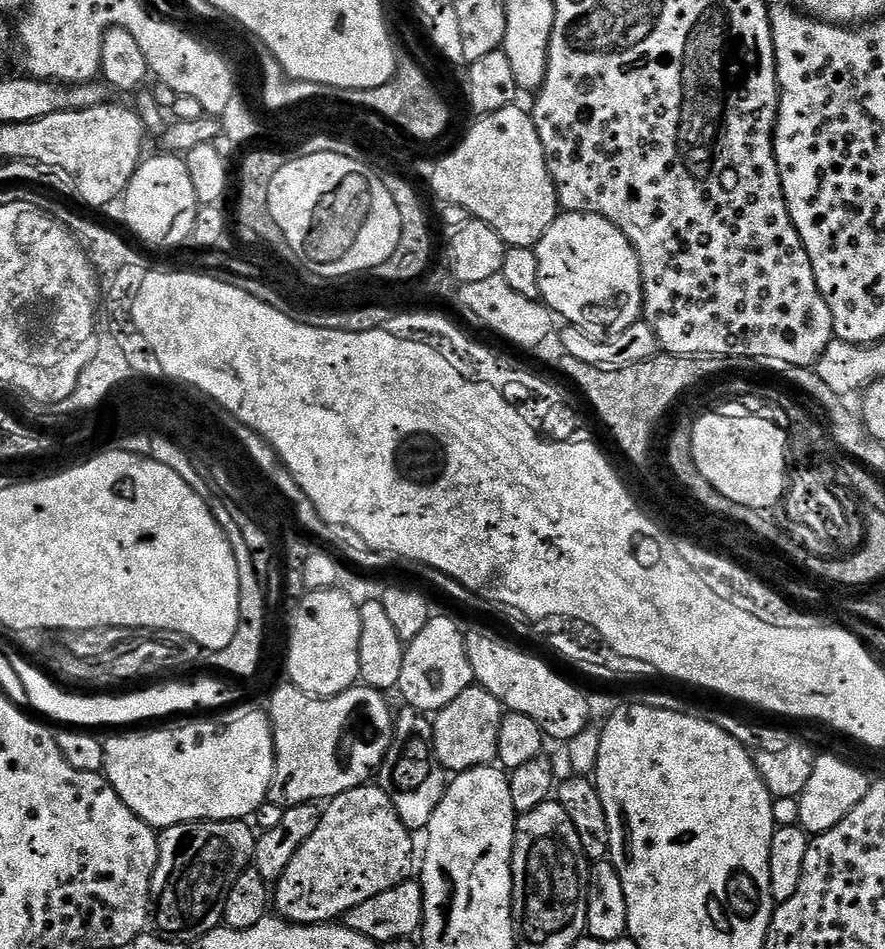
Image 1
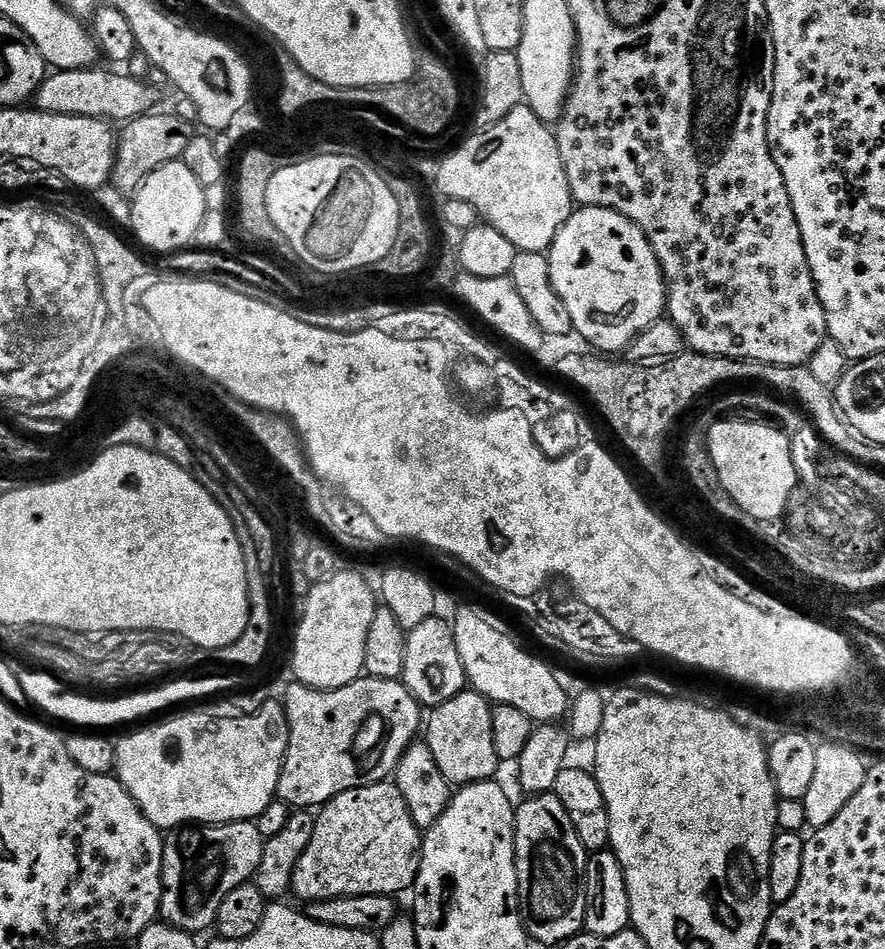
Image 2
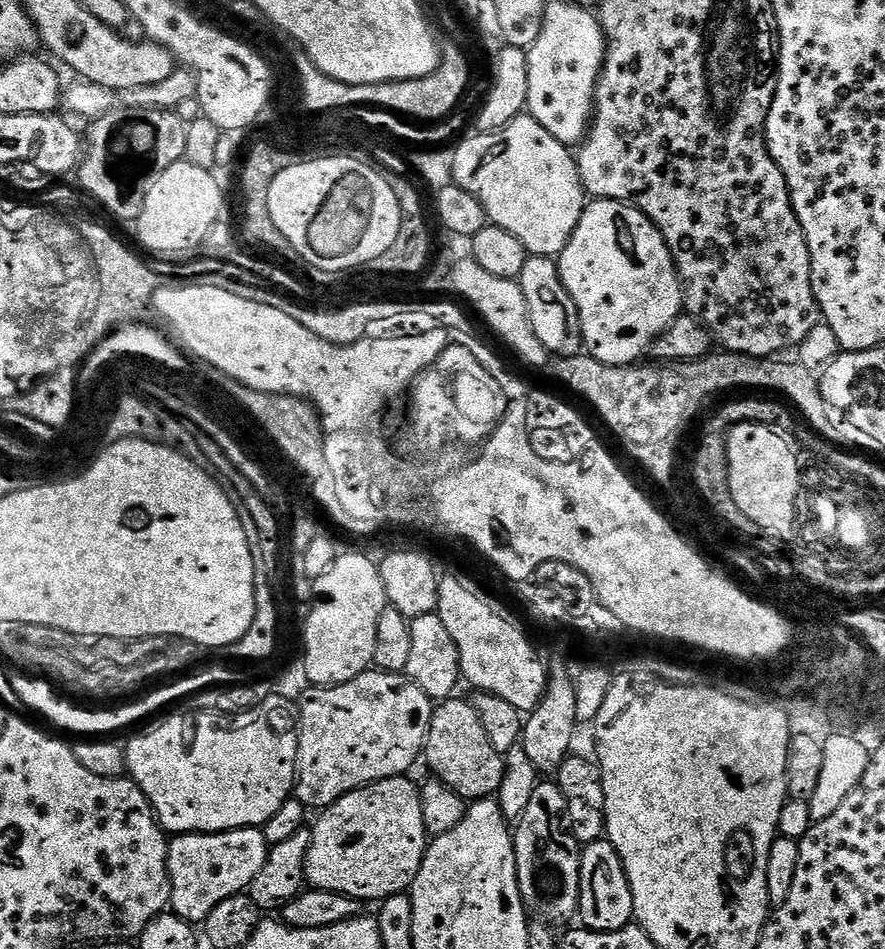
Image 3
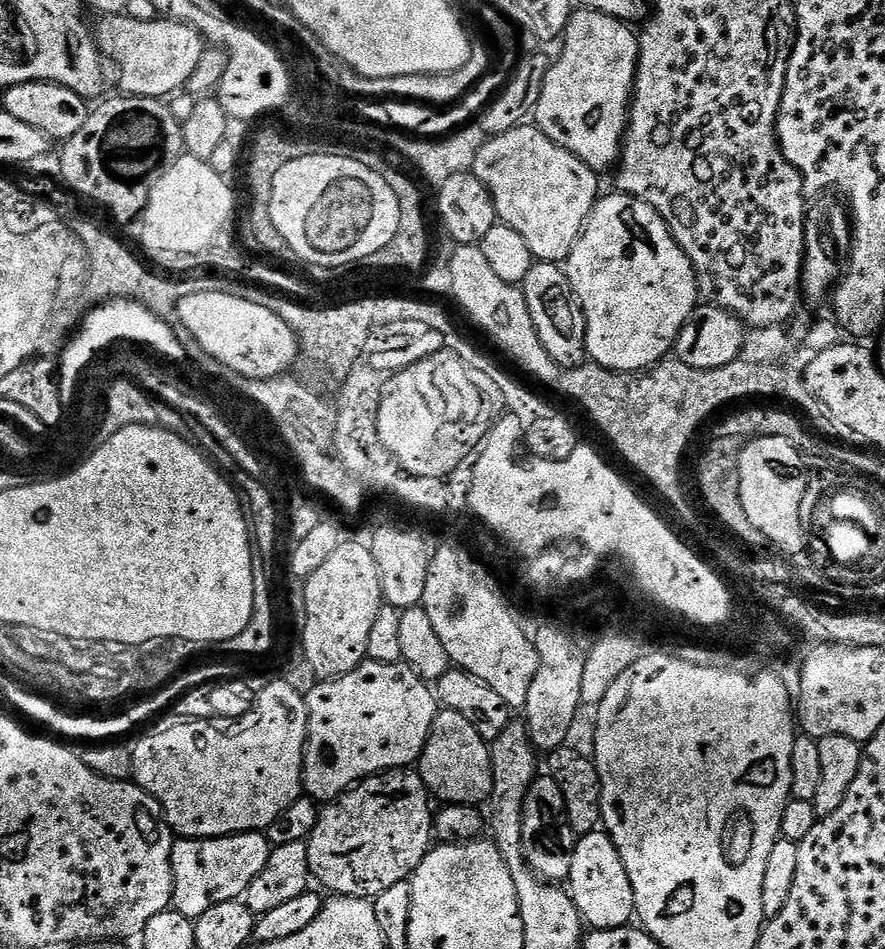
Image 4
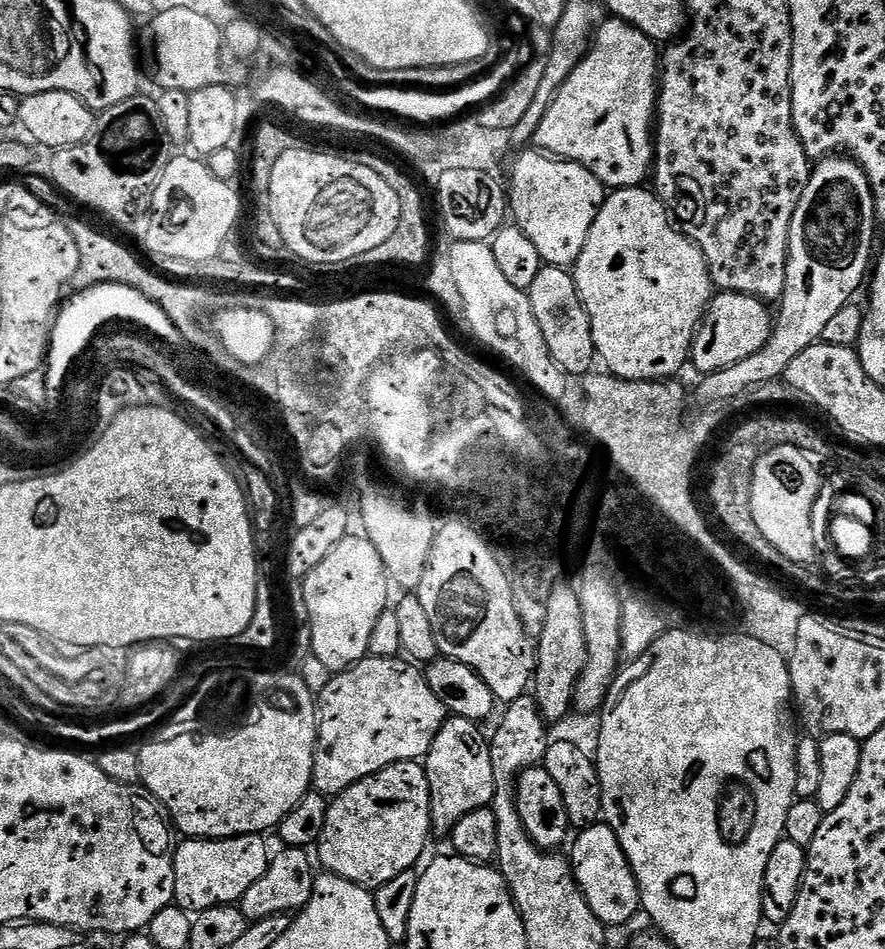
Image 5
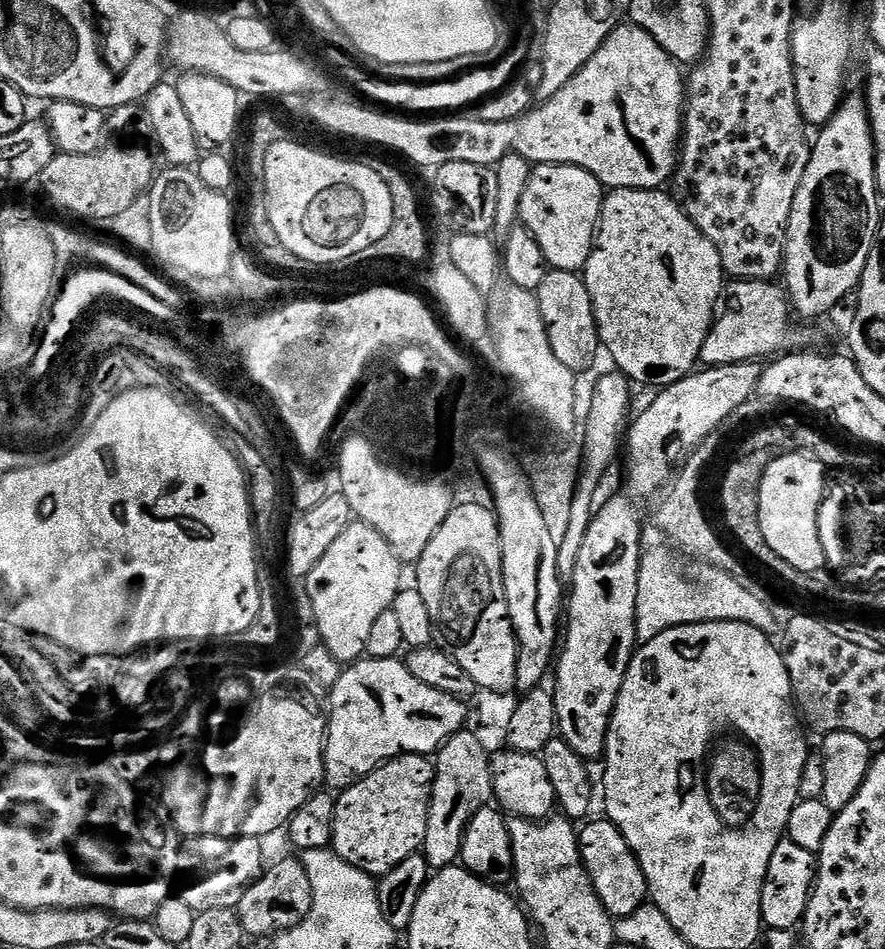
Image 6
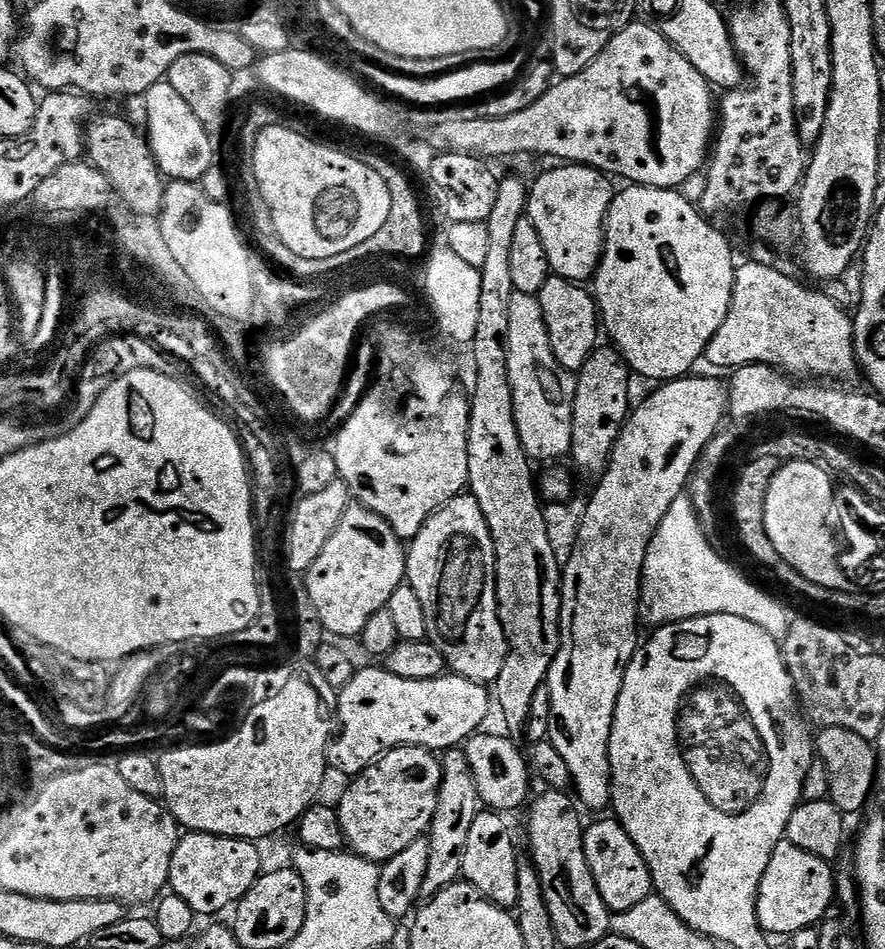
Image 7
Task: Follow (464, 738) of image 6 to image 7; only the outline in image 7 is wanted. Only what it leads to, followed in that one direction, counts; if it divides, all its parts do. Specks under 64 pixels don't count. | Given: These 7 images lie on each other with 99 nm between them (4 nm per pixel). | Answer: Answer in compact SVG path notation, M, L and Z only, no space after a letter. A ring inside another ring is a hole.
M463 747L449 748L443 753L442 782L438 794L438 806L434 810L432 827L427 833L428 865L426 878L422 878L420 900L433 900L439 892L457 883L462 876L462 858L466 858L466 842L470 838L470 826L474 826L476 813L481 811L480 795L470 774L470 762L466 762Z

